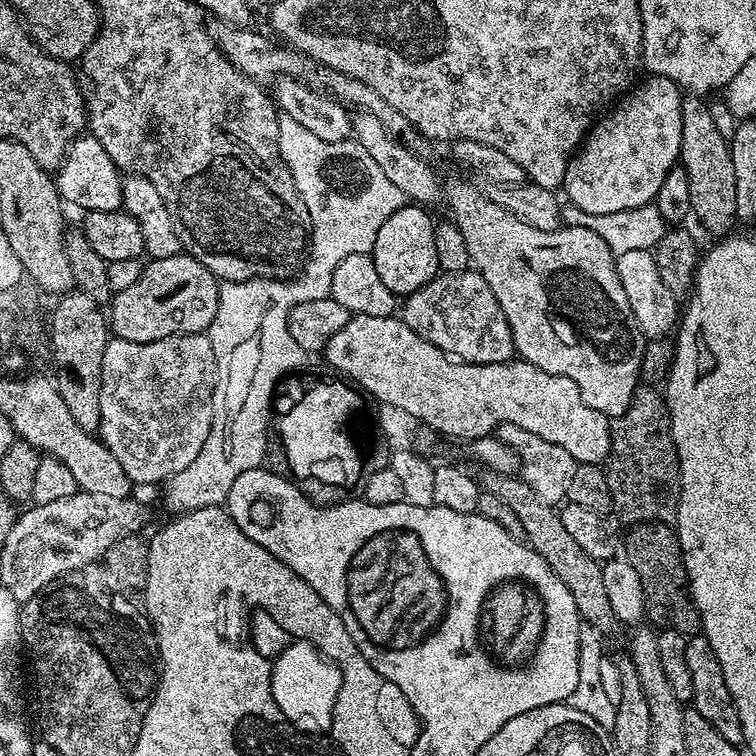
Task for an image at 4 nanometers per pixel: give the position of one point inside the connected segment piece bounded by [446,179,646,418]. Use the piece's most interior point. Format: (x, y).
(559, 290)

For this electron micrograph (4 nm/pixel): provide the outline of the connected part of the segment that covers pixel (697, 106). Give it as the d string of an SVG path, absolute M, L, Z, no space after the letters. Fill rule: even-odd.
M688 94L681 99L681 136L679 163L686 170L686 178L690 182L690 202L692 203L692 216L700 219L700 224L708 232L713 232L713 237L720 238L733 231L732 223L737 223L735 210L735 180L734 165L729 148L729 137L720 133L712 112L703 104L701 97Z

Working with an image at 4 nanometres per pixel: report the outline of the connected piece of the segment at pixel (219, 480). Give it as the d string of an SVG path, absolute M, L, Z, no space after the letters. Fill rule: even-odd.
M287 118L281 119L278 126L278 142L282 158L294 178L294 186L308 211L310 225L308 255L303 268L291 280L230 280L220 284L214 322L206 330L214 346L216 363L212 425L210 434L206 434L202 450L198 450L198 458L194 458L194 462L190 462L186 470L178 470L178 474L174 474L163 485L164 504L172 514L223 505L230 494L230 486L234 486L234 478L238 478L238 474L246 474L246 470L254 470L265 463L270 439L268 415L272 412L272 391L287 372L302 367L306 360L302 346L298 346L298 342L294 342L294 337L290 334L288 325L290 310L294 310L294 306L302 302L314 302L318 298L331 297L334 266L338 266L342 258L350 258L350 254L371 253L374 238L378 238L378 230L382 230L386 218L390 218L390 214L397 212L406 203L402 190L398 190L398 187L382 174L381 167L363 150L352 150L352 154L344 154L340 152L340 148L334 146L334 142L322 142L322 138L314 138L314 134L306 130L306 126L298 126L298 122ZM356 156L362 156L362 162L358 162Z

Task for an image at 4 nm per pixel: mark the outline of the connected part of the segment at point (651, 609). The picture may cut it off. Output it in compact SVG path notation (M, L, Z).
M655 522L638 524L627 530L628 537L622 540L622 552L642 582L645 617L649 621L652 619L651 623L657 629L678 630L686 638L697 635L701 631L700 612L692 600L692 587L688 585L688 571L675 531L669 525Z

